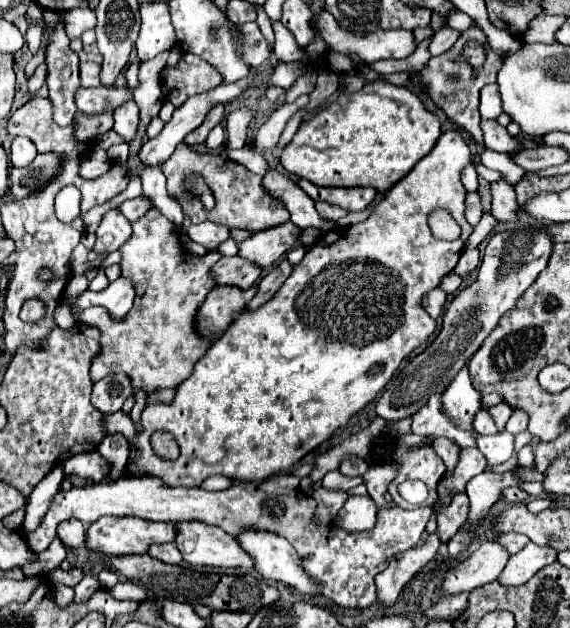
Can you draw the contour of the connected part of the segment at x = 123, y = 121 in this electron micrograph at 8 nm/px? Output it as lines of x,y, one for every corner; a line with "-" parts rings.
128,104
128,106
120,106
114,112
114,132
120,134
124,138
124,142
132,142
136,138
140,126
140,116
138,116
138,106
136,104

